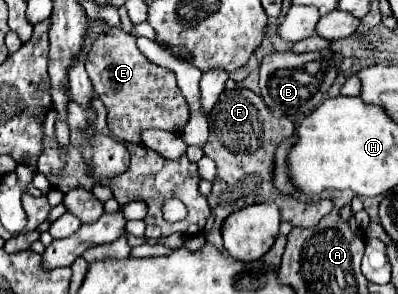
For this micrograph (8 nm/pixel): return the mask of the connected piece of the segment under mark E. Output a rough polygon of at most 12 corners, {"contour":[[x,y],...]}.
{"contour":[[110,28],[86,56],[118,140],[180,134],[188,104],[174,72]]}

